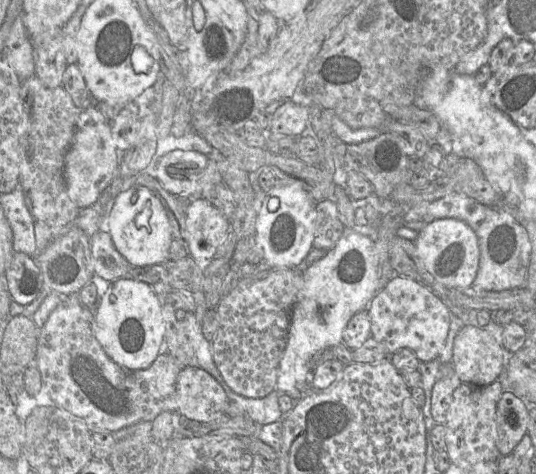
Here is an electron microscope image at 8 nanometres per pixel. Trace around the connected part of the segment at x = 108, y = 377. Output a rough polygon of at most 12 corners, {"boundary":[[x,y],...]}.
{"boundary":[[65,297],[34,364],[53,403],[91,433],[177,413],[183,367],[116,364],[94,311]]}

